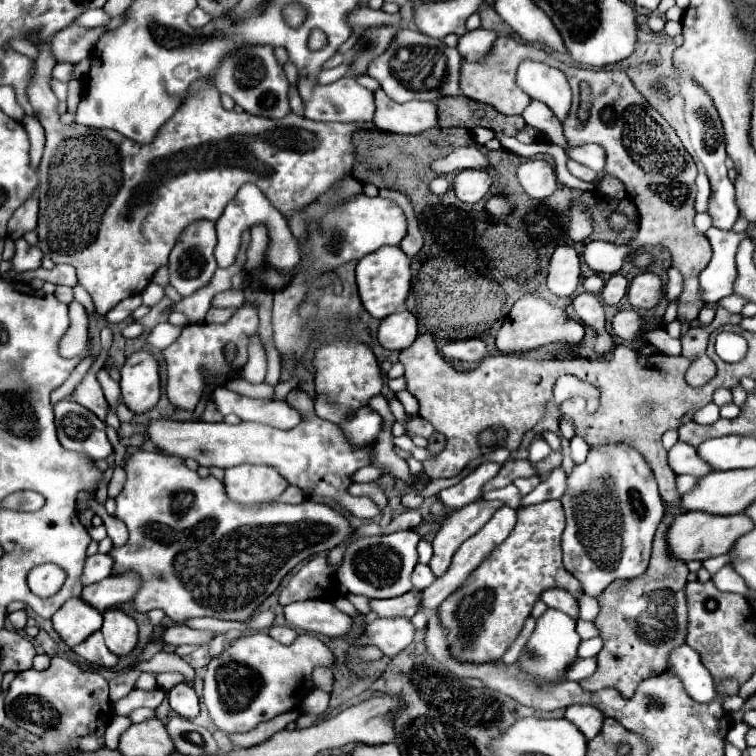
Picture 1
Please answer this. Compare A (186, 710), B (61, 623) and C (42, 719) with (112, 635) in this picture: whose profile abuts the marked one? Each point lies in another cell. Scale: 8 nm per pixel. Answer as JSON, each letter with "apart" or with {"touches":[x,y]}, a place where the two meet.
{"A":"apart","B":{"touches":[102,621]},"C":"apart"}

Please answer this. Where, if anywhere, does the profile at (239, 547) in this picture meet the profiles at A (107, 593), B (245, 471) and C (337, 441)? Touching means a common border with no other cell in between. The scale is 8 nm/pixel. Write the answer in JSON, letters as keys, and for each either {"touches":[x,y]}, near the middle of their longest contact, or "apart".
{"A":{"touches":[135,575]},"B":{"touches":[243,504]},"C":{"touches":[173,455]}}

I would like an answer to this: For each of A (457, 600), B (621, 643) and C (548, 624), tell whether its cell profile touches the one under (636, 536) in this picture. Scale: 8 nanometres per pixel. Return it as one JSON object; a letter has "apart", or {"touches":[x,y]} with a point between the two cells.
{"A":{"touches":[561,549]},"B":{"touches":[648,563]},"C":"apart"}

